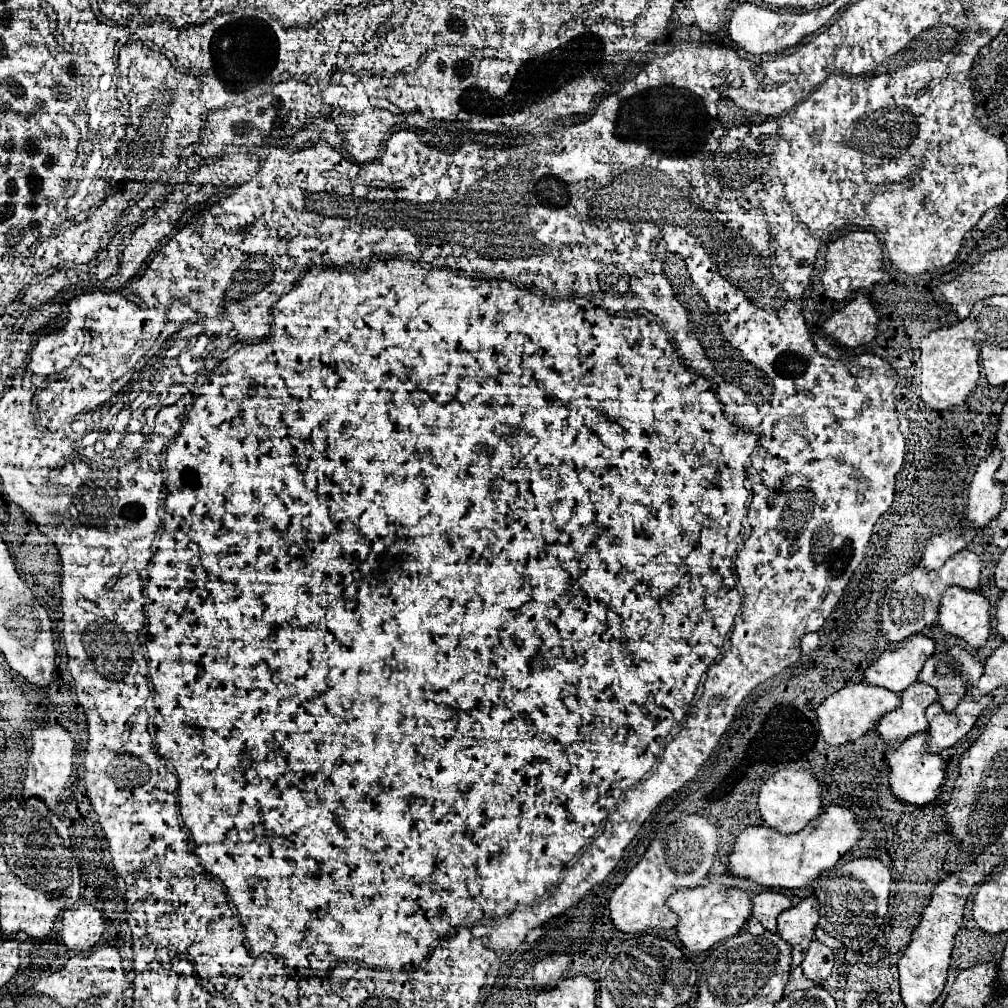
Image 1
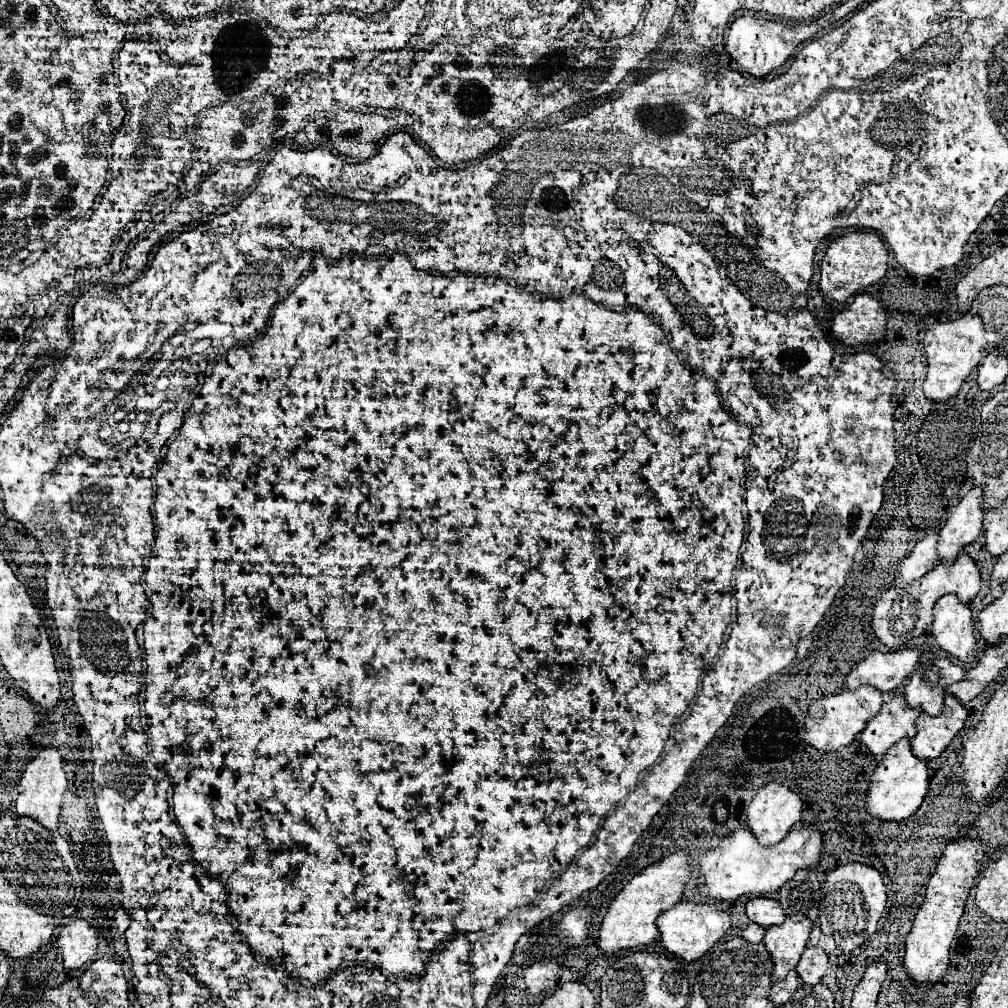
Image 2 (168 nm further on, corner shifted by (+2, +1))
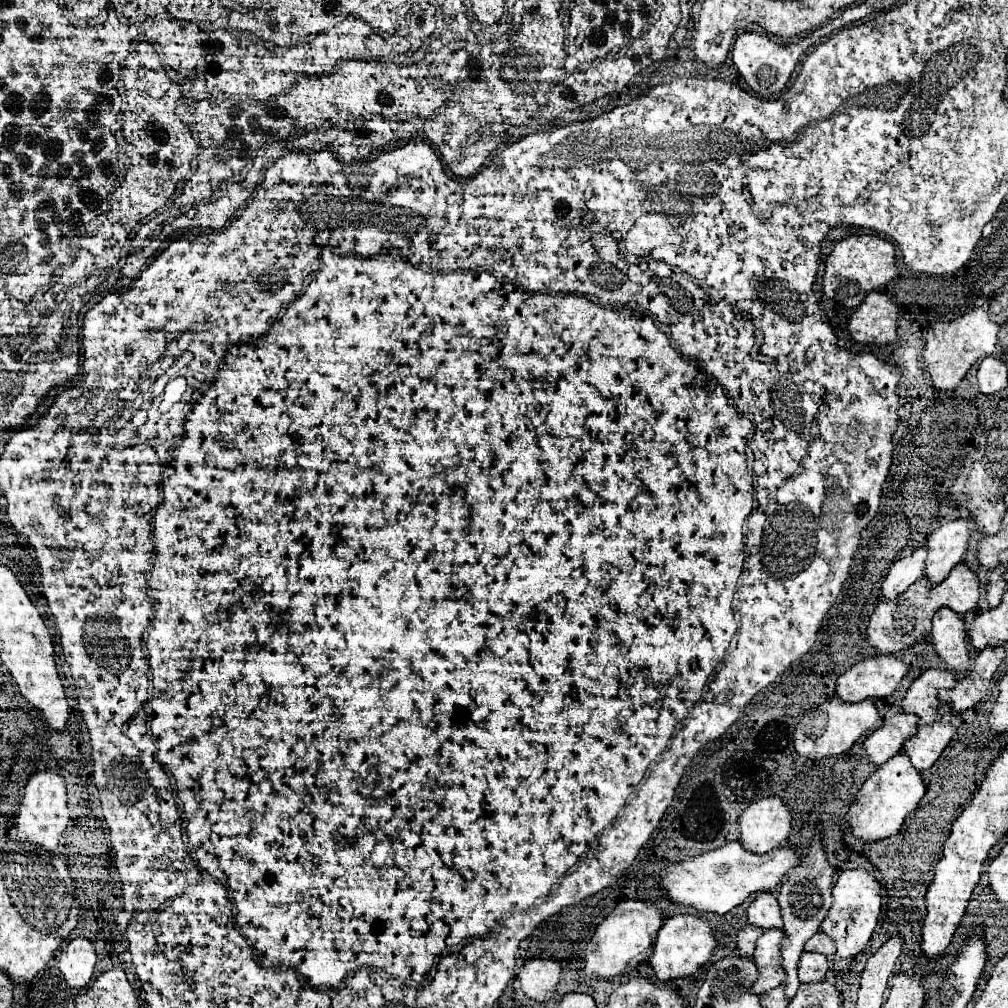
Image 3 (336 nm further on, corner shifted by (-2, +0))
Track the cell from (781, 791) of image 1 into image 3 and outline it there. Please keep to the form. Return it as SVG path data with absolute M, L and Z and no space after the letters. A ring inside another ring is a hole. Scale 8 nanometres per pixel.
M768 796L754 802L740 818L740 842L758 854L782 846L790 830L792 816L780 796Z

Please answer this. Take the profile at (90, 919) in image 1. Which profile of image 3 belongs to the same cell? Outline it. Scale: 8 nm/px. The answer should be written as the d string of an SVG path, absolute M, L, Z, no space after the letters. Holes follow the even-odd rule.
M74 938L60 952L58 966L68 986L86 988L94 974L96 960L94 942L88 938Z

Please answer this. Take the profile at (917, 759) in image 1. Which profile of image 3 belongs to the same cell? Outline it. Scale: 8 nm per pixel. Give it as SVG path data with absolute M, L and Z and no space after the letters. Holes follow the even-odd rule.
M898 752L894 758L890 758L874 774L868 776L856 800L852 802L848 812L852 832L862 840L882 840L898 834L906 816L916 810L924 794L926 794L926 786L922 774L910 764L906 752Z

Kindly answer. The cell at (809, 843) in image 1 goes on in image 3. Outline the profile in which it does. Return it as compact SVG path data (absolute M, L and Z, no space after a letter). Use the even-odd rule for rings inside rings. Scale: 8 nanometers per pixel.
M734 840L716 850L710 850L702 856L684 860L678 866L670 866L662 872L662 888L664 896L672 902L692 906L702 912L726 914L734 906L742 904L754 892L770 892L786 882L790 870L798 866L802 858L800 850L792 846L780 846L766 854L754 854L742 846L742 842Z

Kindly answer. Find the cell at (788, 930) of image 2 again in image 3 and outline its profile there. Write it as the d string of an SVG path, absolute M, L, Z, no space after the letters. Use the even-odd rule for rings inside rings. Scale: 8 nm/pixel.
M768 928L764 934L756 940L754 960L758 964L760 976L752 986L754 994L764 994L776 986L782 984L786 978L786 972L782 968L782 940L784 932L780 928Z

